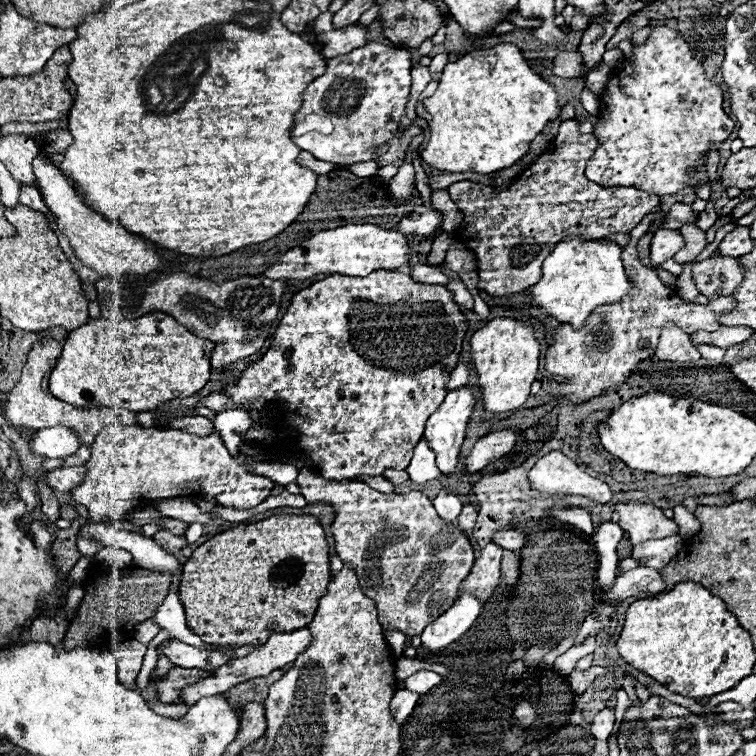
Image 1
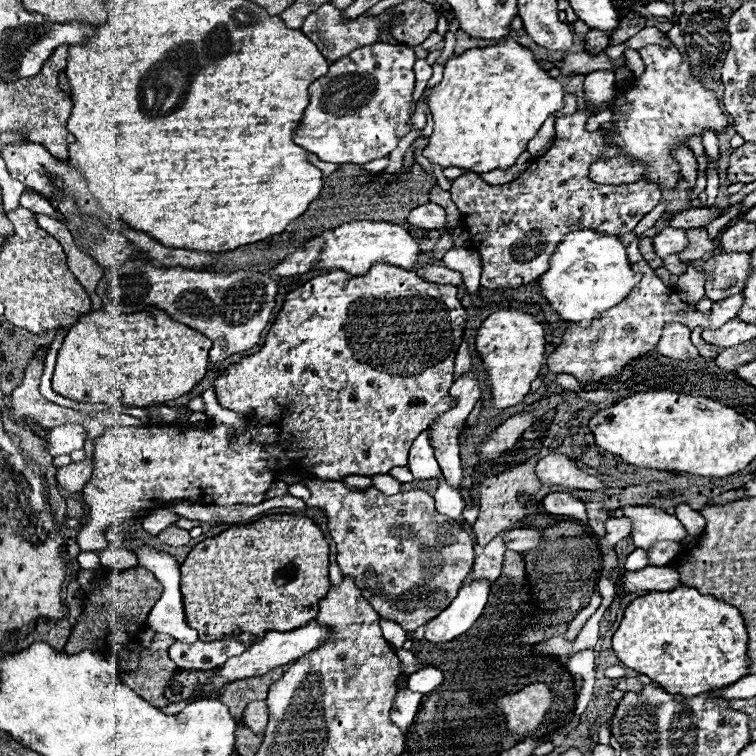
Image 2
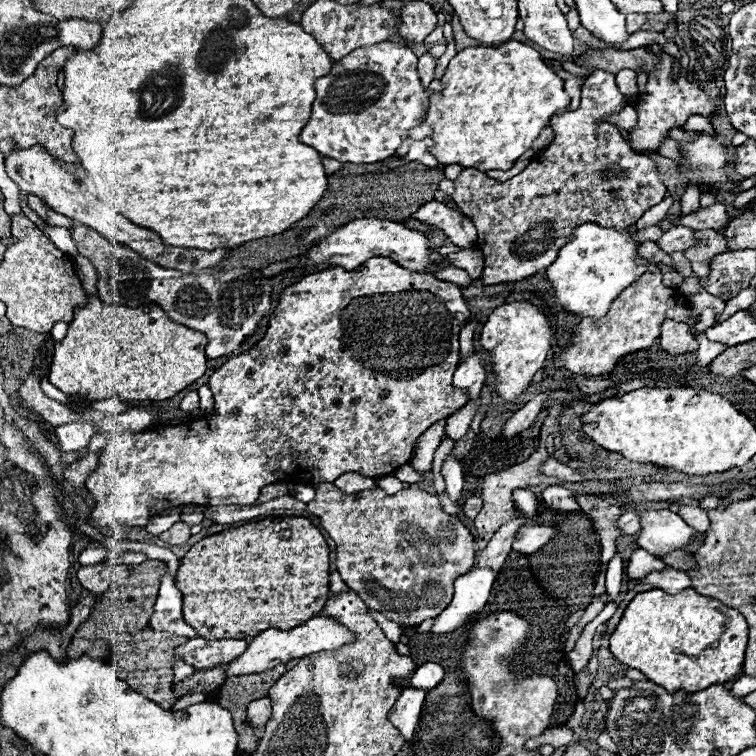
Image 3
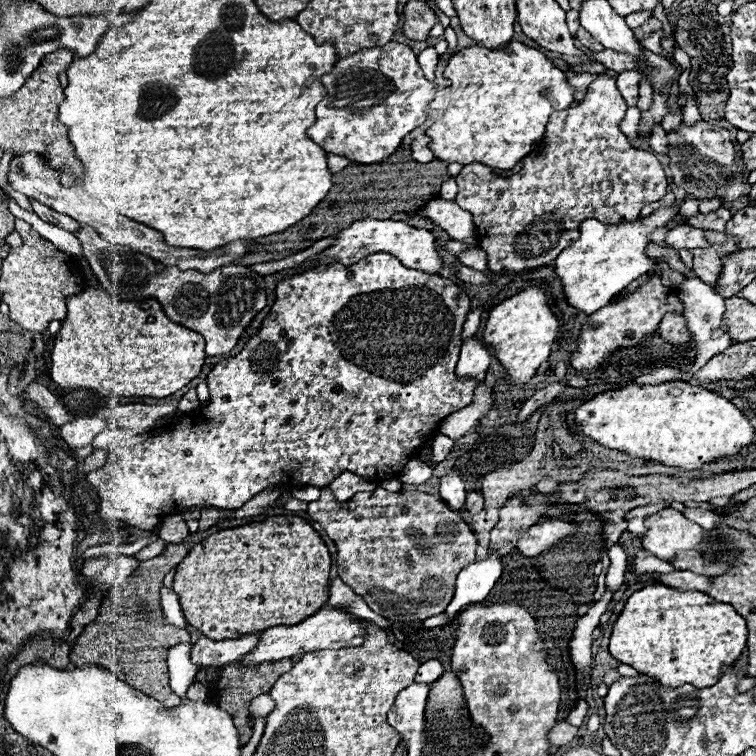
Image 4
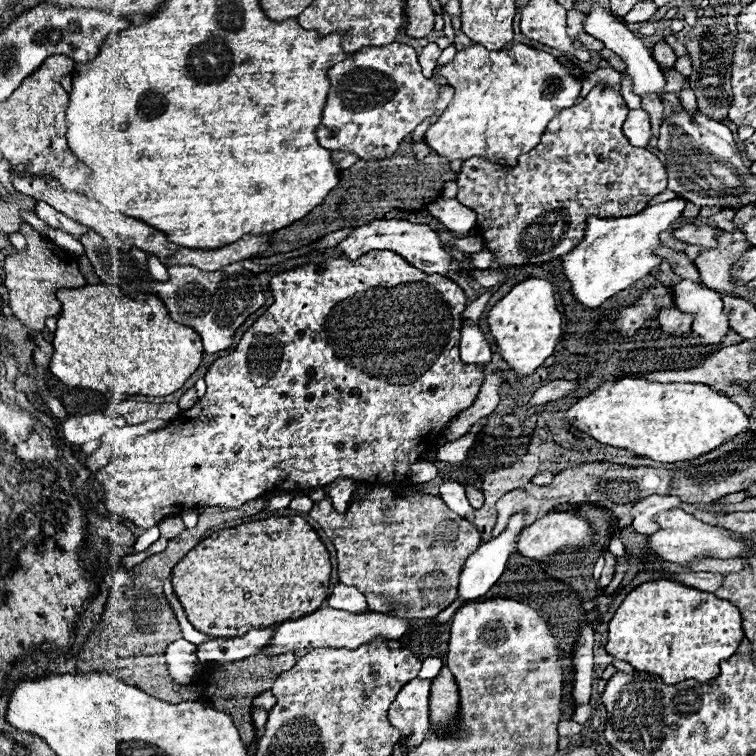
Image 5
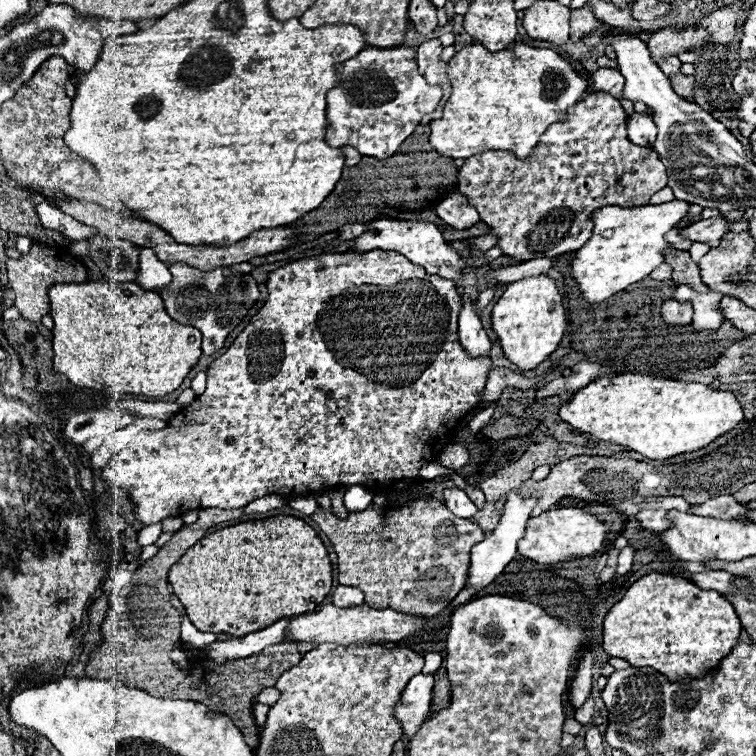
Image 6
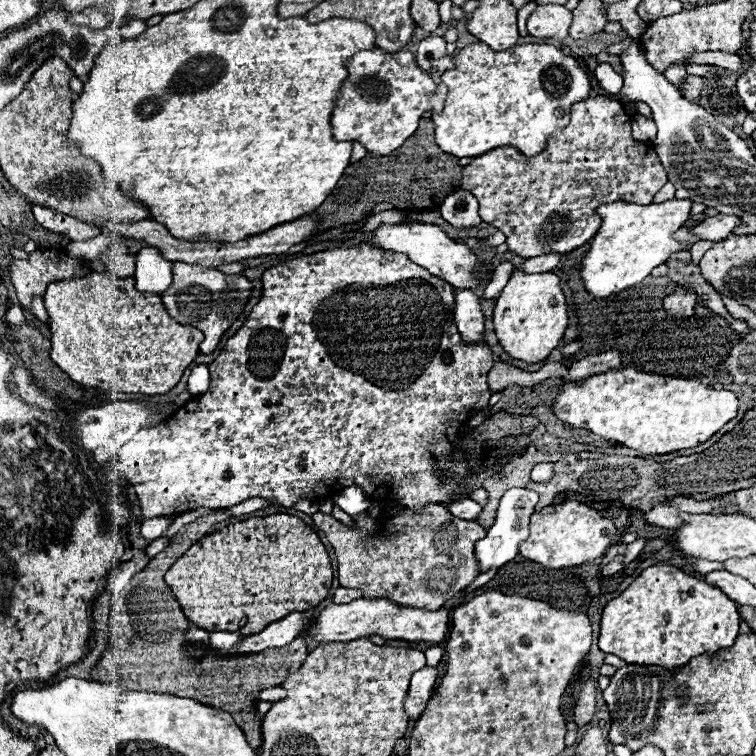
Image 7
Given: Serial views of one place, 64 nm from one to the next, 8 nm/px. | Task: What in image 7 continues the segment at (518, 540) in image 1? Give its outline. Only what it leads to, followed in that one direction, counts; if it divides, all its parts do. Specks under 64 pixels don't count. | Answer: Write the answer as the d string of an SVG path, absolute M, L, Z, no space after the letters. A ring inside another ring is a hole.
M562 502L532 514L530 536L520 544L520 554L546 568L570 568L600 558L612 546L614 536L616 536L614 522L602 518L588 504Z

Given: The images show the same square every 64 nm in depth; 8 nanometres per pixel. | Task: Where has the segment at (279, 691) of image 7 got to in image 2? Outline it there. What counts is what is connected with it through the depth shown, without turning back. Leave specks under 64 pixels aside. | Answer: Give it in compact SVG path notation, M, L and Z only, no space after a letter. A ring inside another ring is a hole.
M264 700L260 702L250 702L244 710L244 718L242 724L246 728L250 728L250 732L254 734L262 734L266 728L266 720L268 720L268 706Z

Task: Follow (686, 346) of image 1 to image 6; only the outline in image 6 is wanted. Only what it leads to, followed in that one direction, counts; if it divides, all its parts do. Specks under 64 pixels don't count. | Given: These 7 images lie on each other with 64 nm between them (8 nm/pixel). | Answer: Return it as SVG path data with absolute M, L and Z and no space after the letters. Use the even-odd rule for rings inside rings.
M666 300L662 304L662 318L668 326L686 326L692 322L692 306L690 304L680 304L676 300Z

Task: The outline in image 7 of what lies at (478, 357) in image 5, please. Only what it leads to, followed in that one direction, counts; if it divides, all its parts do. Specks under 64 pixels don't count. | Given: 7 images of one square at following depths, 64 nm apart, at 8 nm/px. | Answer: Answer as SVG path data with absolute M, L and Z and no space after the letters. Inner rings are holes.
M472 290L456 292L456 326L464 342L480 344L484 340L484 316L480 310L480 298Z

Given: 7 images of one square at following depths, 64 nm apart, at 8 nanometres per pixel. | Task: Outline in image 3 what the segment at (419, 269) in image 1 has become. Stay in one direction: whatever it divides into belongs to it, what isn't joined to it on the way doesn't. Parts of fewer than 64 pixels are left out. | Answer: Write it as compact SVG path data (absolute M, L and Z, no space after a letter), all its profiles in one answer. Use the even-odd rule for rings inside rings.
M438 266L438 268L434 268L430 274L436 276L436 278L440 278L440 280L454 282L454 284L458 284L458 286L468 286L468 284L470 284L468 274L466 274L464 270L460 270L460 268L454 268L454 266L446 266L446 268Z

